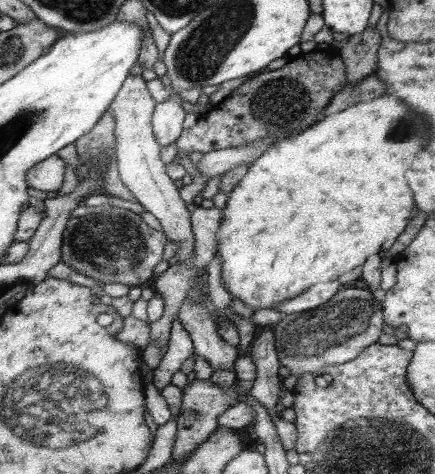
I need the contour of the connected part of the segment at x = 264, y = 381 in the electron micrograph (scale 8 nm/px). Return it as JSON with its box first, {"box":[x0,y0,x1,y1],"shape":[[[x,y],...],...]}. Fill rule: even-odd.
{"box":[248,330,296,450],"shape":[[[262,330],[252,340],[248,356],[256,364],[256,378],[248,384],[250,394],[258,400],[258,404],[264,404],[268,408],[270,418],[276,426],[276,434],[282,442],[282,448],[290,450],[294,448],[294,442],[296,442],[296,426],[280,420],[278,398],[282,390],[282,378],[276,374],[280,360],[278,360],[278,350],[274,346],[274,332]]]}

